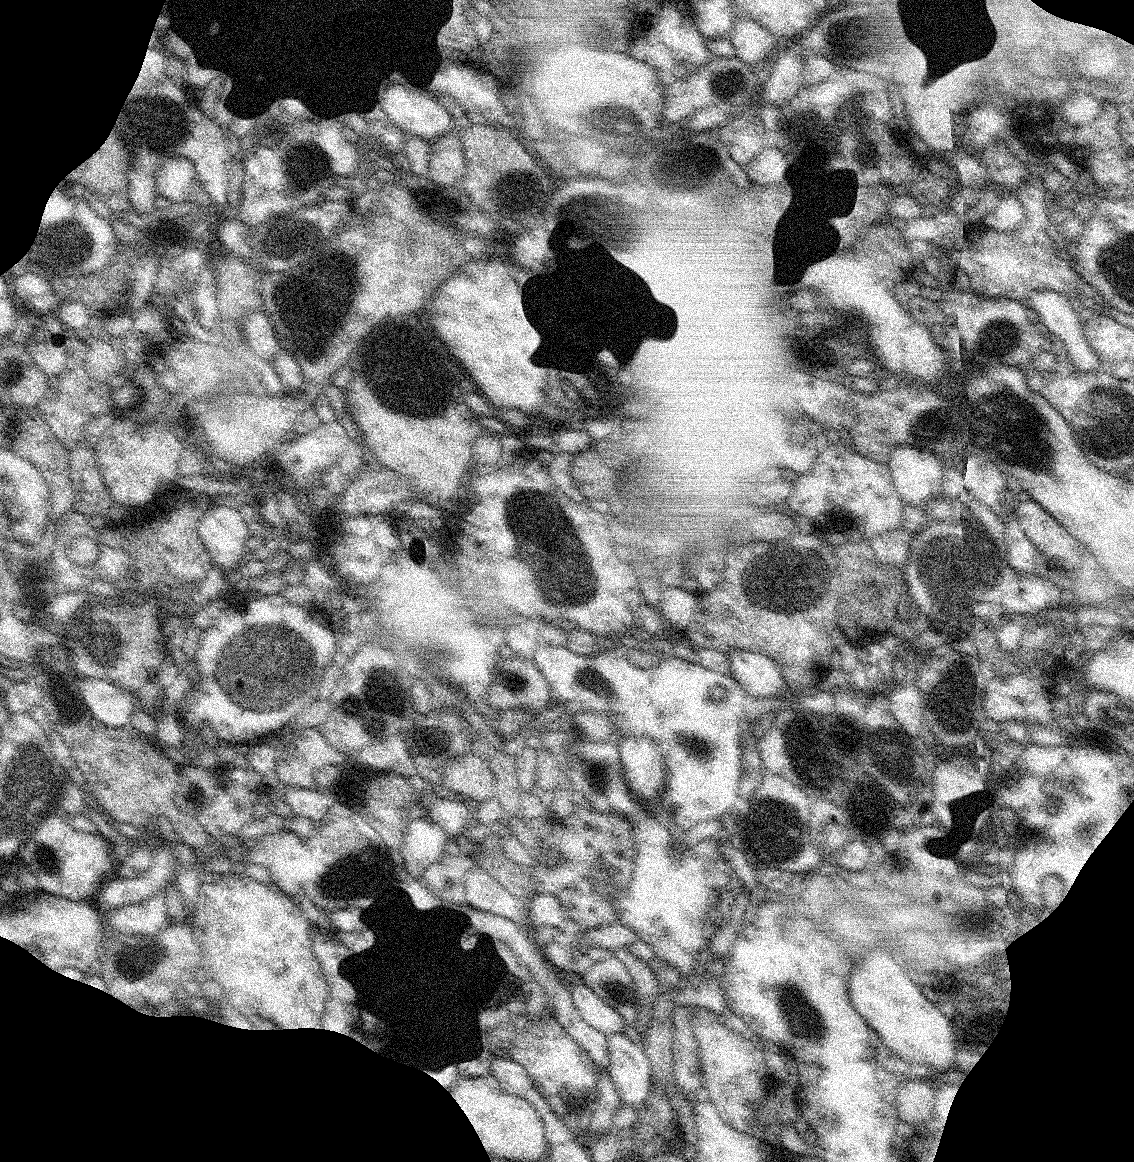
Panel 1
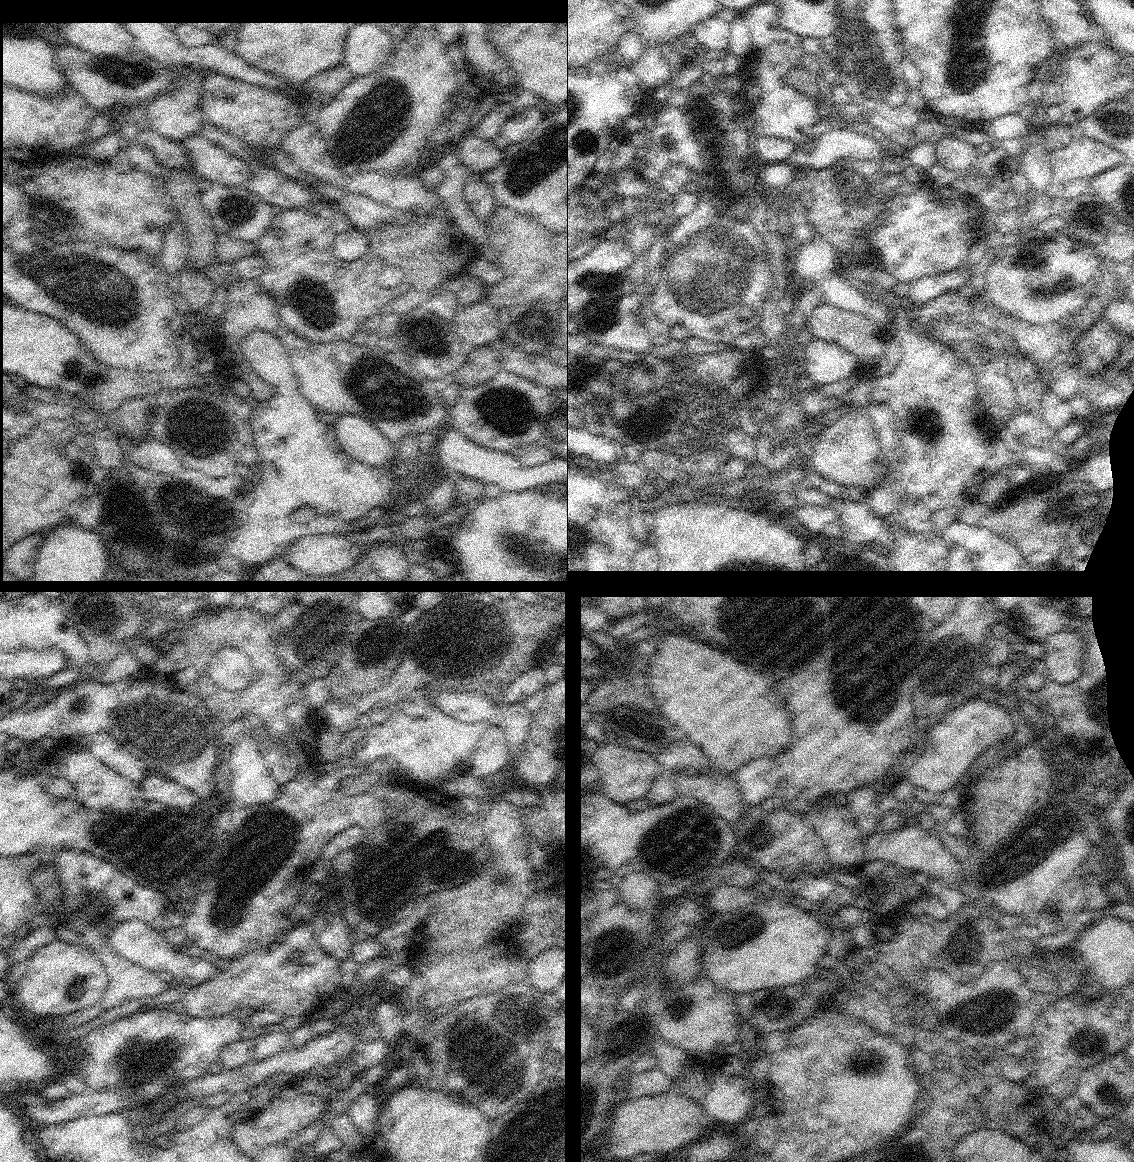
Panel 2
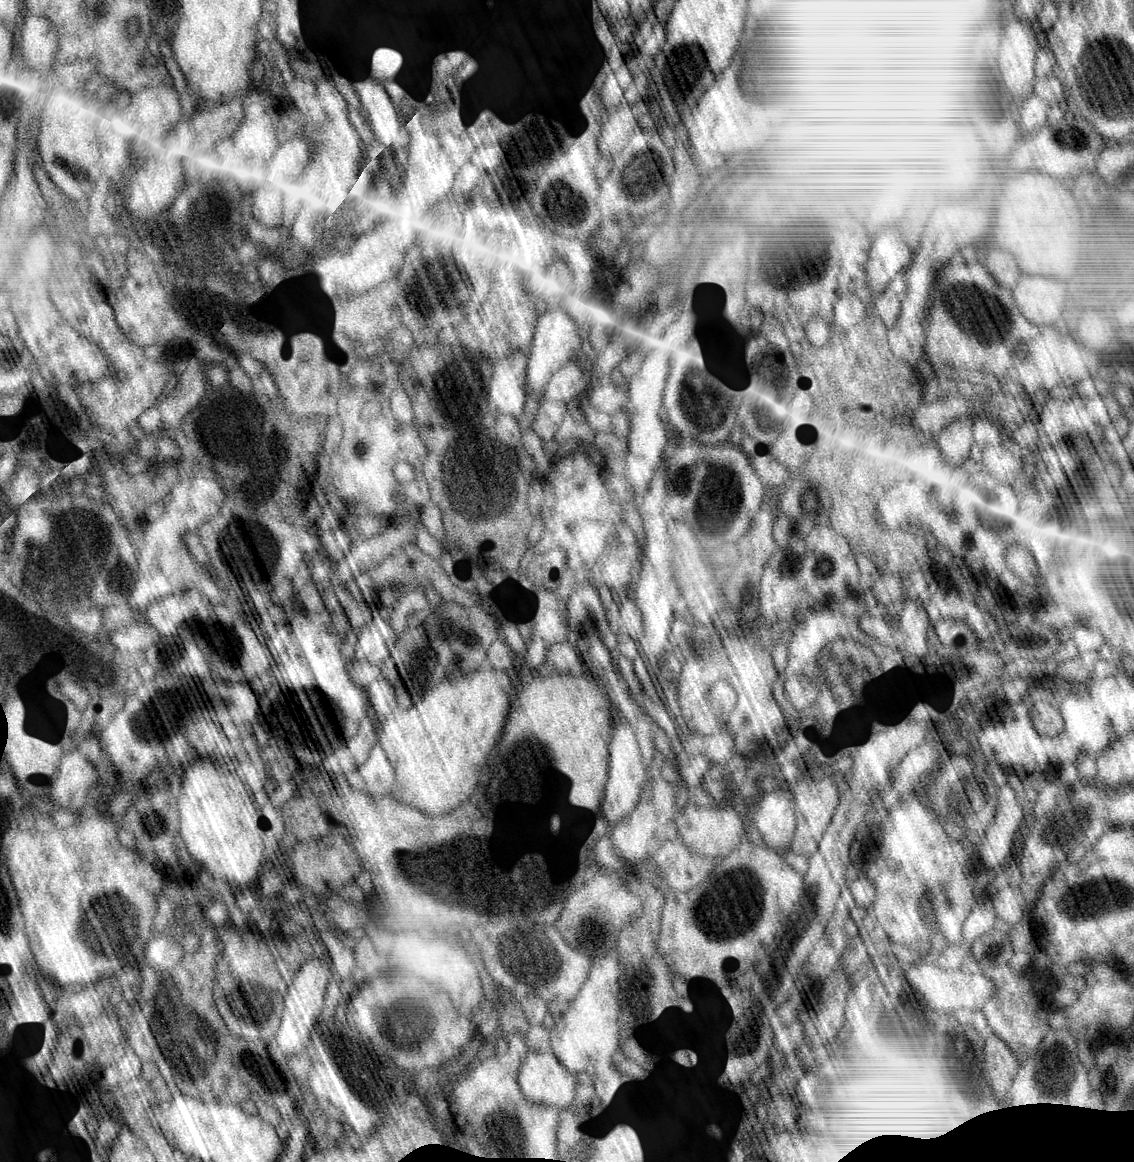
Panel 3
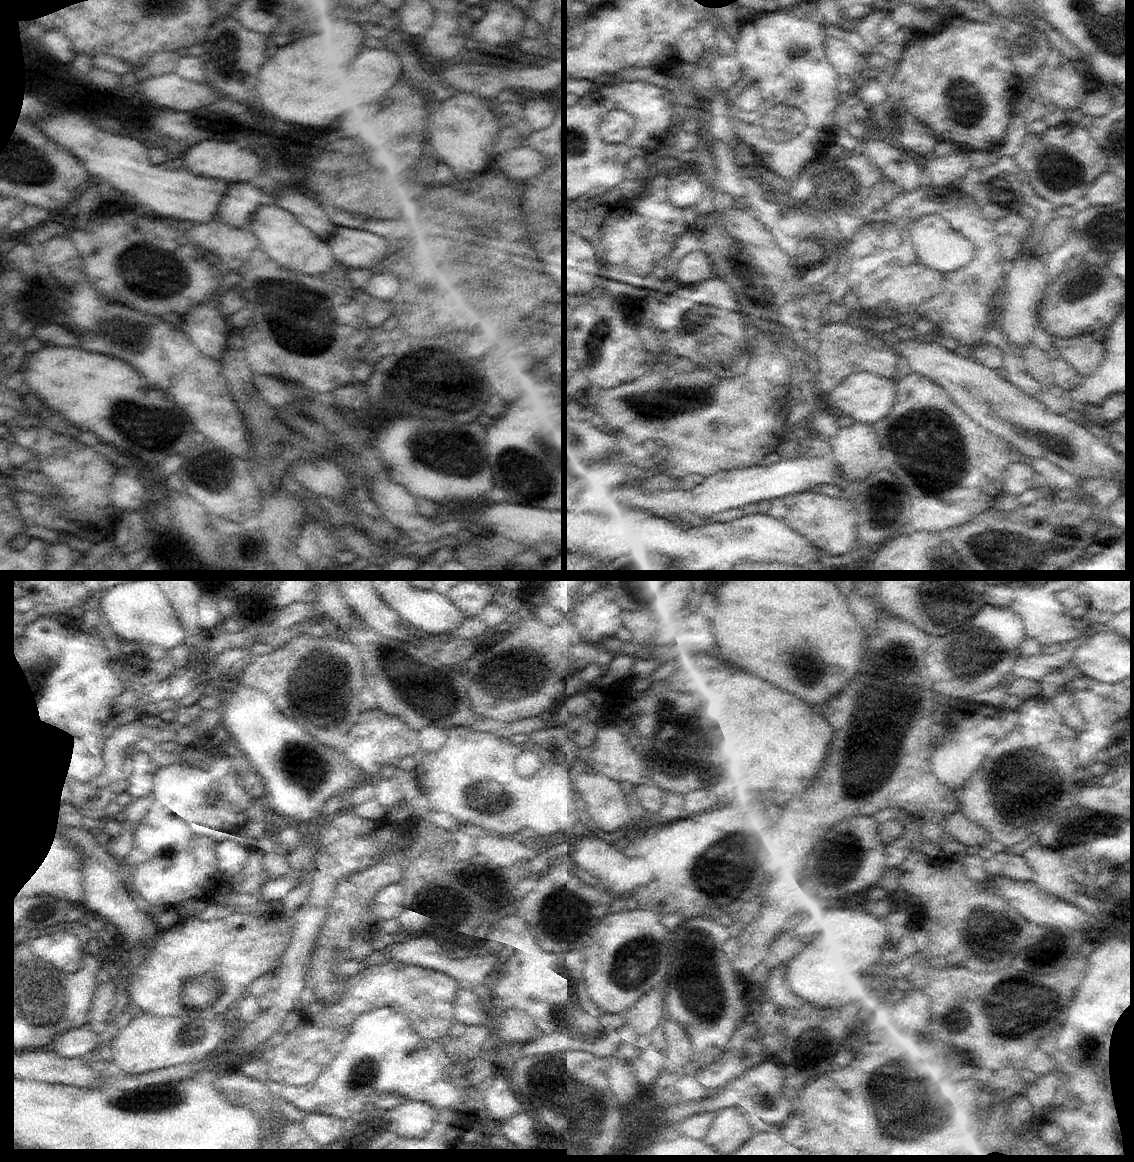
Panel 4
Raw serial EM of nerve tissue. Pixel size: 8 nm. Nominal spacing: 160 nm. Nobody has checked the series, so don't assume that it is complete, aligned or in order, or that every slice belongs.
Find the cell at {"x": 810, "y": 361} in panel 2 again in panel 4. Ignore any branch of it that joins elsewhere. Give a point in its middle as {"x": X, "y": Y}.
{"x": 866, "y": 397}

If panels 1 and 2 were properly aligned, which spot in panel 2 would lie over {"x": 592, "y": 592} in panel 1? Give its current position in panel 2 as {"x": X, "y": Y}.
{"x": 475, "y": 534}

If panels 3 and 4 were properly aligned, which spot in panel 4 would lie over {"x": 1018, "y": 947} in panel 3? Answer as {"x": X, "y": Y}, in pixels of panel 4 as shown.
{"x": 1000, "y": 166}

